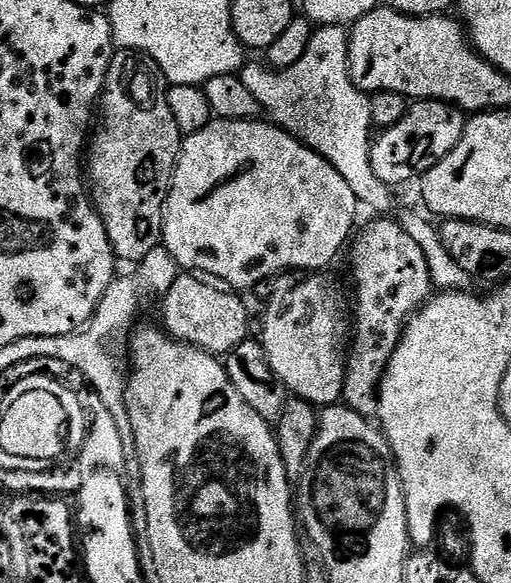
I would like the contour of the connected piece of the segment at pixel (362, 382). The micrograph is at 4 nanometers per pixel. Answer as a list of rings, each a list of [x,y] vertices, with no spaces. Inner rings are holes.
[[[377,217],[352,240],[353,283],[357,286],[355,330],[345,360],[341,399],[344,406],[366,417],[377,414],[381,378],[401,340],[409,318],[430,298],[434,290],[427,259],[415,240],[393,217]],[[357,239],[357,240],[356,240]]]

